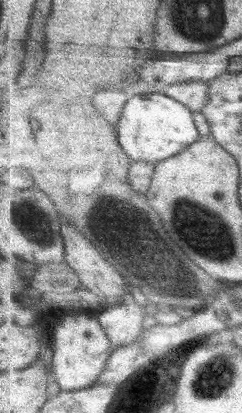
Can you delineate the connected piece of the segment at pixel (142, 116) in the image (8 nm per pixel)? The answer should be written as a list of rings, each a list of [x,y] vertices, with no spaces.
[[[165,91],[136,95],[132,101],[128,101],[124,117],[120,121],[120,141],[134,161],[158,165],[185,152],[190,145],[200,141],[202,136],[193,109],[178,101],[178,98],[170,97]]]

